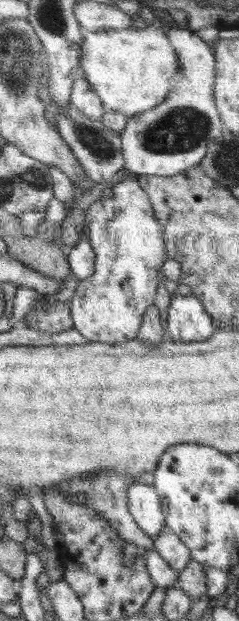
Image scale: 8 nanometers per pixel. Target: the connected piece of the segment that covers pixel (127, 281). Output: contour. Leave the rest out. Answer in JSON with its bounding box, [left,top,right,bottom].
[70,178,168,343]

